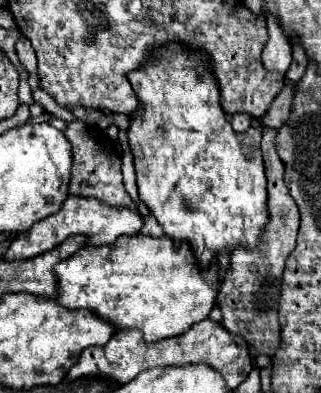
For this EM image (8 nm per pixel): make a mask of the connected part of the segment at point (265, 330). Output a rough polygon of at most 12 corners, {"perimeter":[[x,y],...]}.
{"perimeter":[[275,128],[261,152],[271,212],[261,248],[237,248],[217,304],[253,356],[281,346],[277,318],[299,208]]}

